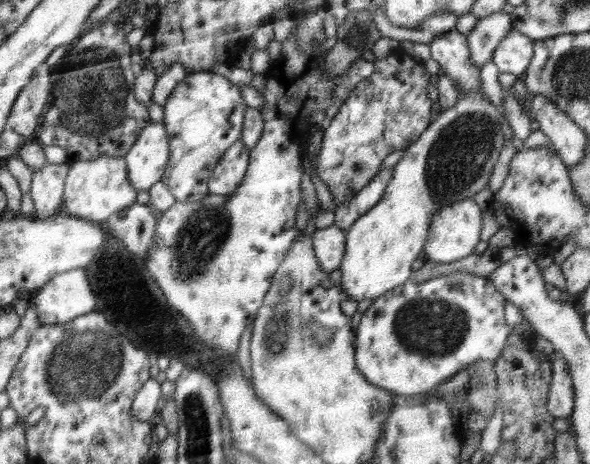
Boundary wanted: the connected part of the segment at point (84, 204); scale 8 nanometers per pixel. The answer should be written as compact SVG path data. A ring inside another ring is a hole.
M102 156L90 162L78 161L69 165L63 190L62 212L105 225L109 216L136 203L136 190L128 180L125 158Z

